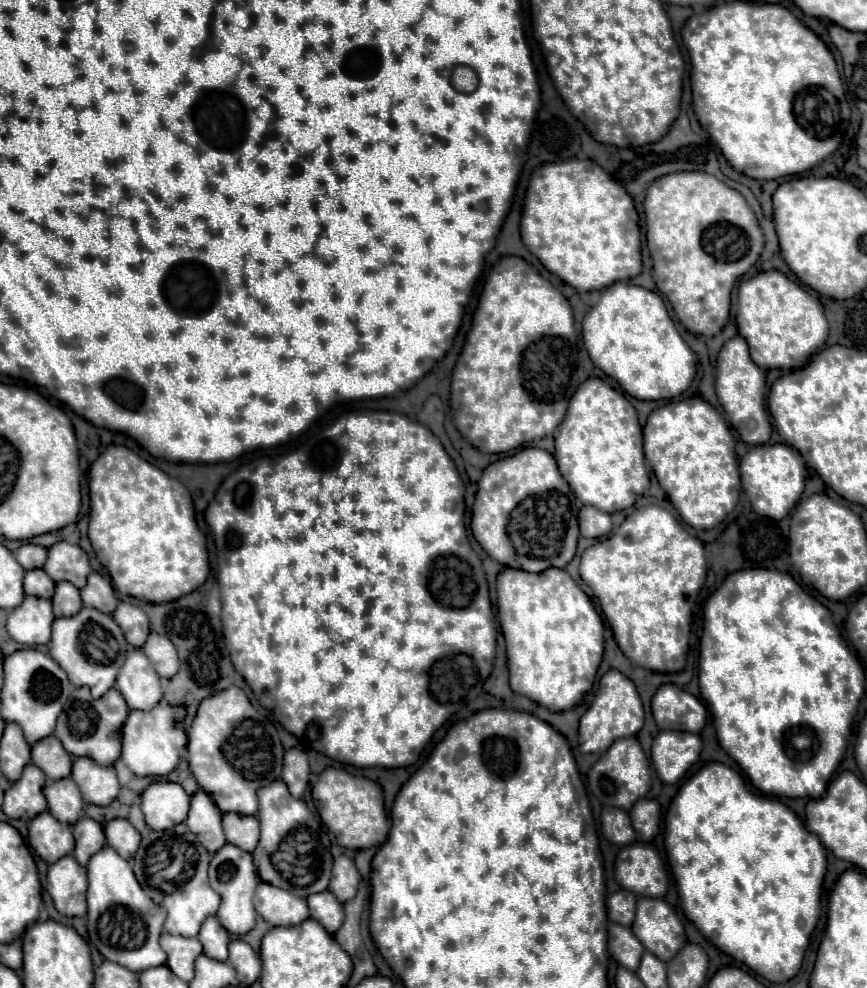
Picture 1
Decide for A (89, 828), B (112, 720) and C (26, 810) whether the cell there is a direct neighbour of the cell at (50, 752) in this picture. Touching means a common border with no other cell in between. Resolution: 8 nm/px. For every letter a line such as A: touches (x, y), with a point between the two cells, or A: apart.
A: apart
B: touches (63, 746)
C: touches (40, 769)

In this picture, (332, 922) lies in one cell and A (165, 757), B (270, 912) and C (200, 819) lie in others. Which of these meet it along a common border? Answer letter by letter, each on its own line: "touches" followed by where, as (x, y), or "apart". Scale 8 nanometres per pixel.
A: apart
B: touches (307, 907)
C: apart

